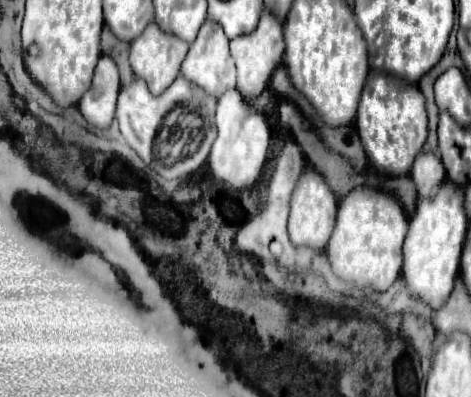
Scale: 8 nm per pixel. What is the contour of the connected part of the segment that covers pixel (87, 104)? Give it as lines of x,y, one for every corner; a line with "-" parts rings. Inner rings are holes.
102,55
94,71
92,87
78,103
78,109
84,115
84,119
98,129
110,127
116,111
118,91
120,91
118,67
110,57

